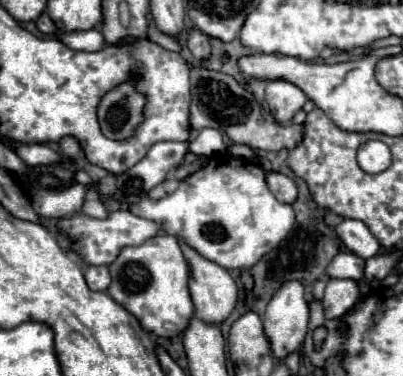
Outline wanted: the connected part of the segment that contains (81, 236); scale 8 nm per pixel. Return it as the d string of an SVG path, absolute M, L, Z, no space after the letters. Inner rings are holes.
M129 210L113 212L107 220L95 220L95 218L87 218L87 216L61 218L57 226L59 226L59 230L67 232L75 240L73 250L77 250L87 264L95 264L95 266L111 264L125 246L139 246L139 244L143 244L149 238L155 238L159 234L159 224L157 222L139 218Z

